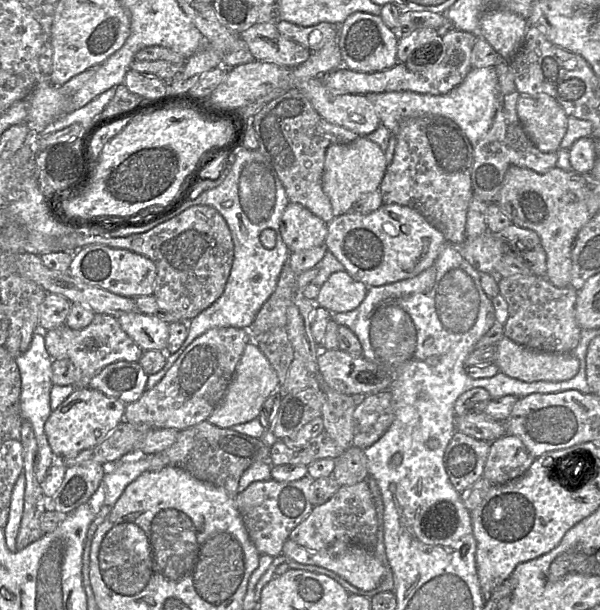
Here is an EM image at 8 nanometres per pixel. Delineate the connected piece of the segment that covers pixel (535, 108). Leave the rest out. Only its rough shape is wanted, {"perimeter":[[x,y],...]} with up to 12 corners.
{"perimeter":[[548,94],[520,95],[520,122],[535,146],[557,152],[568,115]]}

